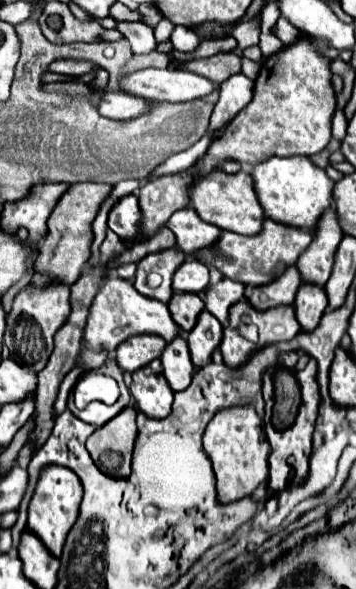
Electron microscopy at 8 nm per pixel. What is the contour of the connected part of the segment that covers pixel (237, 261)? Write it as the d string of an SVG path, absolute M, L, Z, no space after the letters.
M265 219L261 235L245 237L231 231L223 231L221 239L217 241L217 249L203 251L197 255L197 259L207 263L209 267L219 269L227 279L257 287L257 285L271 283L273 279L277 279L277 275L281 275L281 271L285 271L285 267L291 267L299 259L299 255L309 247L311 239L313 237L305 229L287 227L271 219Z

